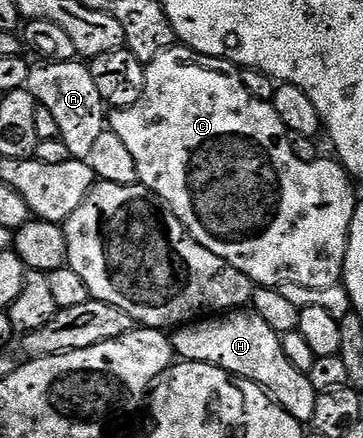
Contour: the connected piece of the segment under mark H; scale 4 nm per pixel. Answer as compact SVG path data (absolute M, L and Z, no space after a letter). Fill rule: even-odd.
M233 310L182 324L171 333L172 351L181 361L193 360L224 368L233 377L257 384L271 399L281 404L289 416L311 421L318 393L308 381L308 373L298 370L282 350L281 333L270 330L257 312Z

